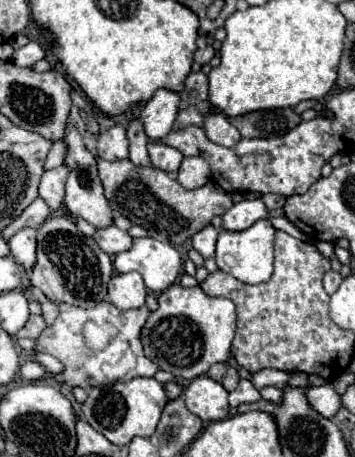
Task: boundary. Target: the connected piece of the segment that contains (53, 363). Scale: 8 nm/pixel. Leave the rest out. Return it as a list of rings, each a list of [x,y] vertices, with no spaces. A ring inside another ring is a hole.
[[[38,353],[38,355],[36,355],[36,361],[38,361],[40,365],[44,365],[44,367],[46,367],[46,371],[50,371],[52,375],[58,375],[58,373],[62,373],[62,371],[64,371],[64,365],[62,365],[56,357],[52,357],[52,355]]]

